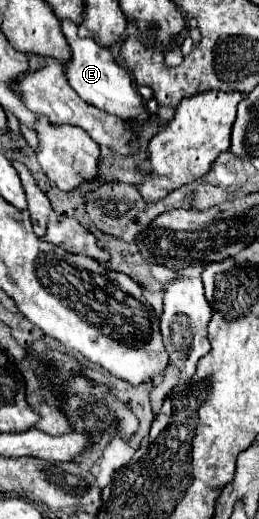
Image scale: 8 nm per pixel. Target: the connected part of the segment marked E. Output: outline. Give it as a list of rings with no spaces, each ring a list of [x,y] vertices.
[[[60,21],[62,23],[62,33],[70,45],[70,59],[64,63],[66,67],[66,79],[70,83],[70,87],[84,99],[88,101],[90,105],[98,107],[98,109],[104,109],[106,113],[112,113],[112,115],[118,115],[120,119],[138,119],[138,121],[146,121],[148,119],[148,113],[142,105],[142,97],[134,91],[132,87],[132,79],[128,75],[126,69],[122,69],[112,53],[98,45],[94,39],[88,39],[88,37],[80,37],[78,35],[78,27],[72,23],[72,21]]]

